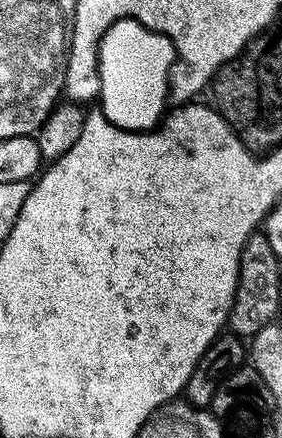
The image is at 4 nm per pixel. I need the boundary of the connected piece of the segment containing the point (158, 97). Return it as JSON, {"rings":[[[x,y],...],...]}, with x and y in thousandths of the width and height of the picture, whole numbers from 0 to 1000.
{"rings":[[[468,41],[404,50],[372,71],[348,110],[358,180],[348,240],[372,269],[443,299],[514,304],[543,297],[585,256],[603,158],[624,132],[617,105],[589,80],[539,71]]]}

